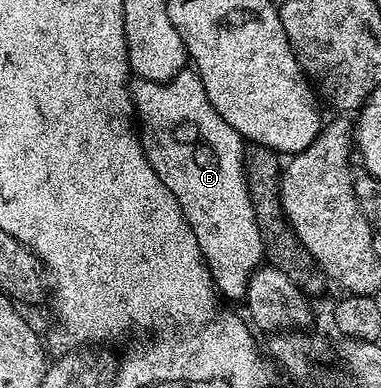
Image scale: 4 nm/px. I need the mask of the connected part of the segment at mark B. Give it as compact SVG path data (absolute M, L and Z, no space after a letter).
M186 67L169 81L137 80L130 92L146 159L178 199L178 207L182 207L194 239L198 239L217 294L243 302L252 273L265 260L262 235L244 178L245 142L214 111L195 68Z

